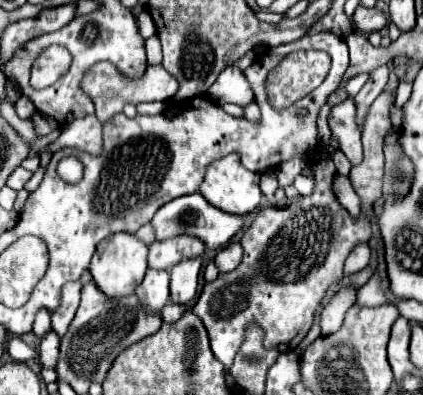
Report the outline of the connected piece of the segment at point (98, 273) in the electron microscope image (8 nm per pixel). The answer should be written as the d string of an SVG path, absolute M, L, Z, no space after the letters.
M115 233L95 253L89 271L101 291L109 293L109 297L123 297L127 293L133 293L135 287L143 281L147 271L147 251L149 247L139 237L129 233Z

